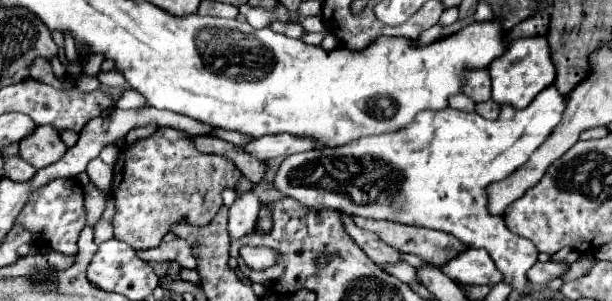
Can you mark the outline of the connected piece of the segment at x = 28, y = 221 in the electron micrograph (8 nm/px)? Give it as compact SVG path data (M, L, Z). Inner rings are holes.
M52 179L40 189L34 189L26 207L16 217L16 223L20 223L26 231L32 233L34 243L46 243L50 249L64 253L64 255L76 255L78 253L78 237L80 235L64 235L66 231L78 231L84 227L86 221L86 209L84 209L84 191L76 179Z

